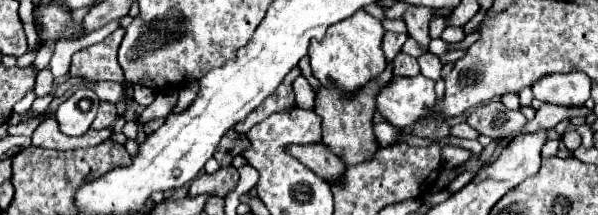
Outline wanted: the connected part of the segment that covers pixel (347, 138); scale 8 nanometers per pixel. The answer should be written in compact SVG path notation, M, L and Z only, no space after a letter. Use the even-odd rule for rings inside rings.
M393 61L387 63L387 67L374 80L370 80L362 90L358 90L350 100L344 100L340 96L338 90L334 88L322 88L316 96L316 106L314 112L322 118L322 142L326 142L326 146L330 146L332 154L336 154L346 166L354 166L358 162L368 162L370 158L374 158L378 146L376 146L376 136L372 130L372 118L374 118L374 98L378 96L378 90L382 90L382 86L386 85L392 78Z

